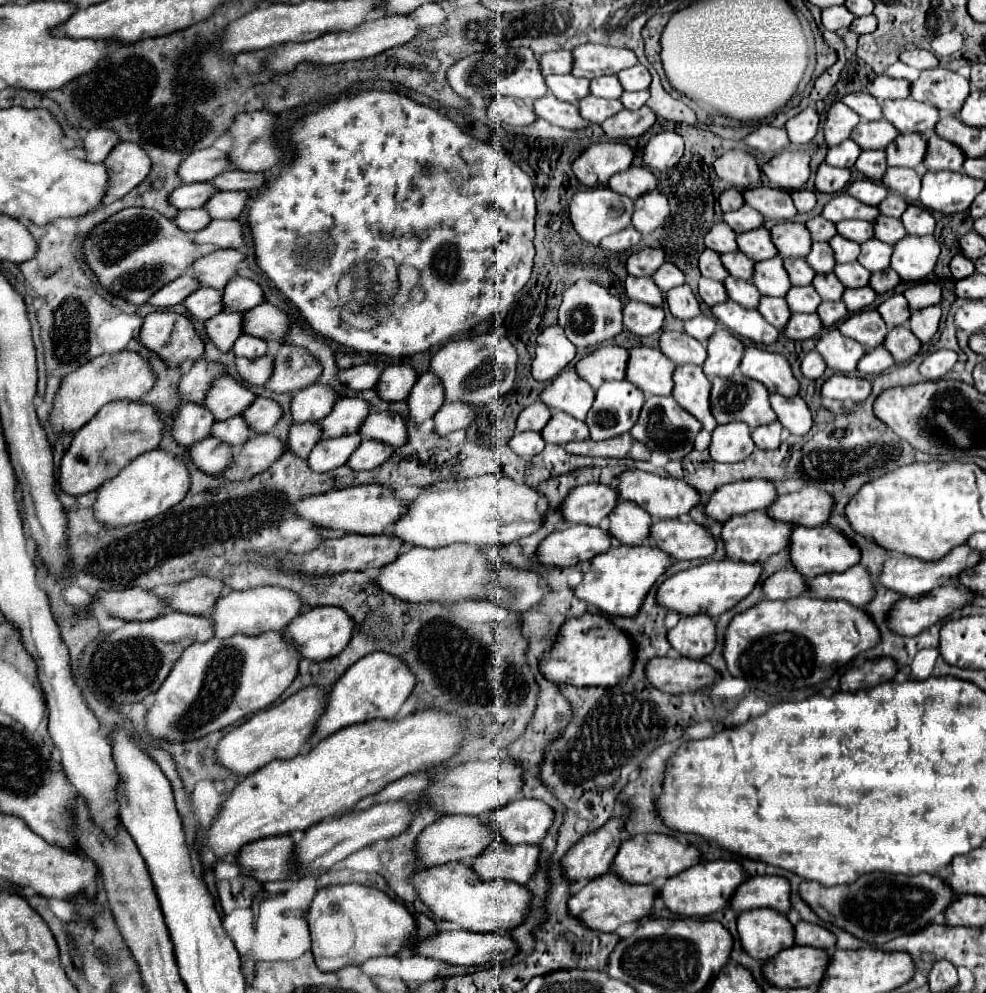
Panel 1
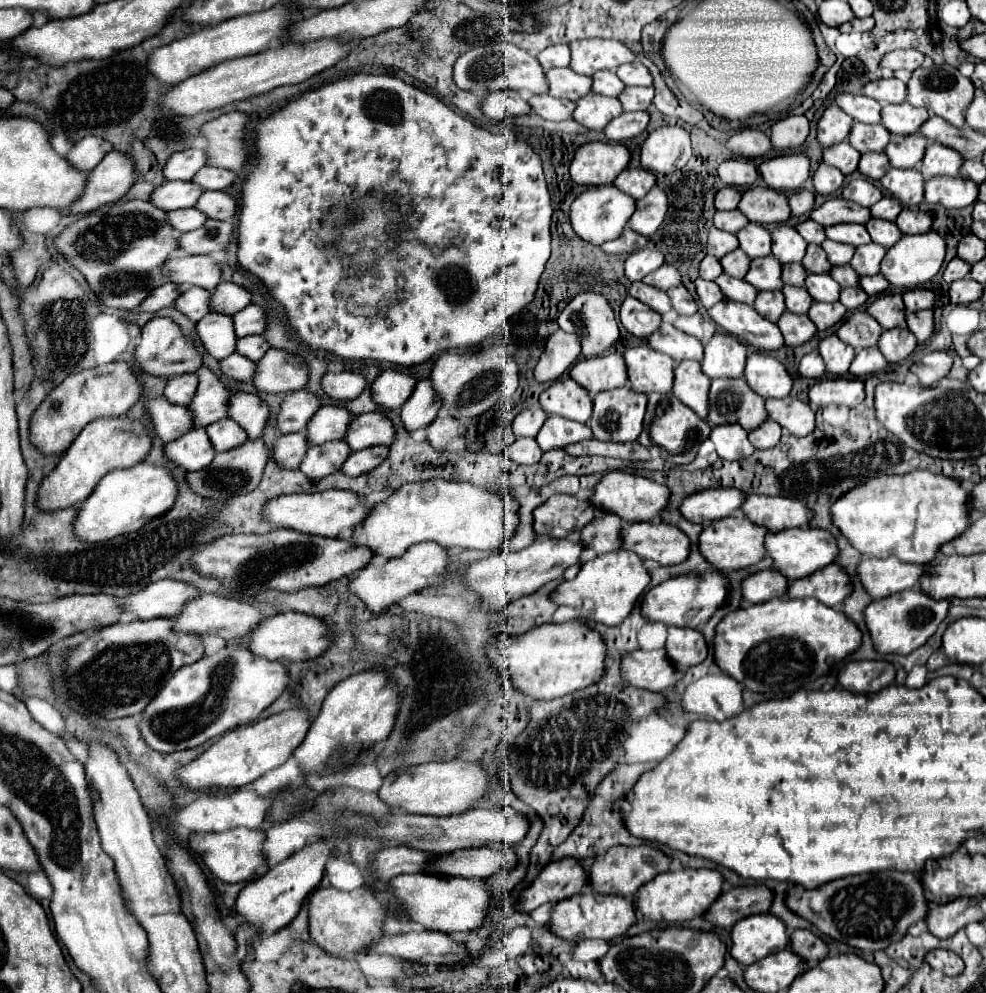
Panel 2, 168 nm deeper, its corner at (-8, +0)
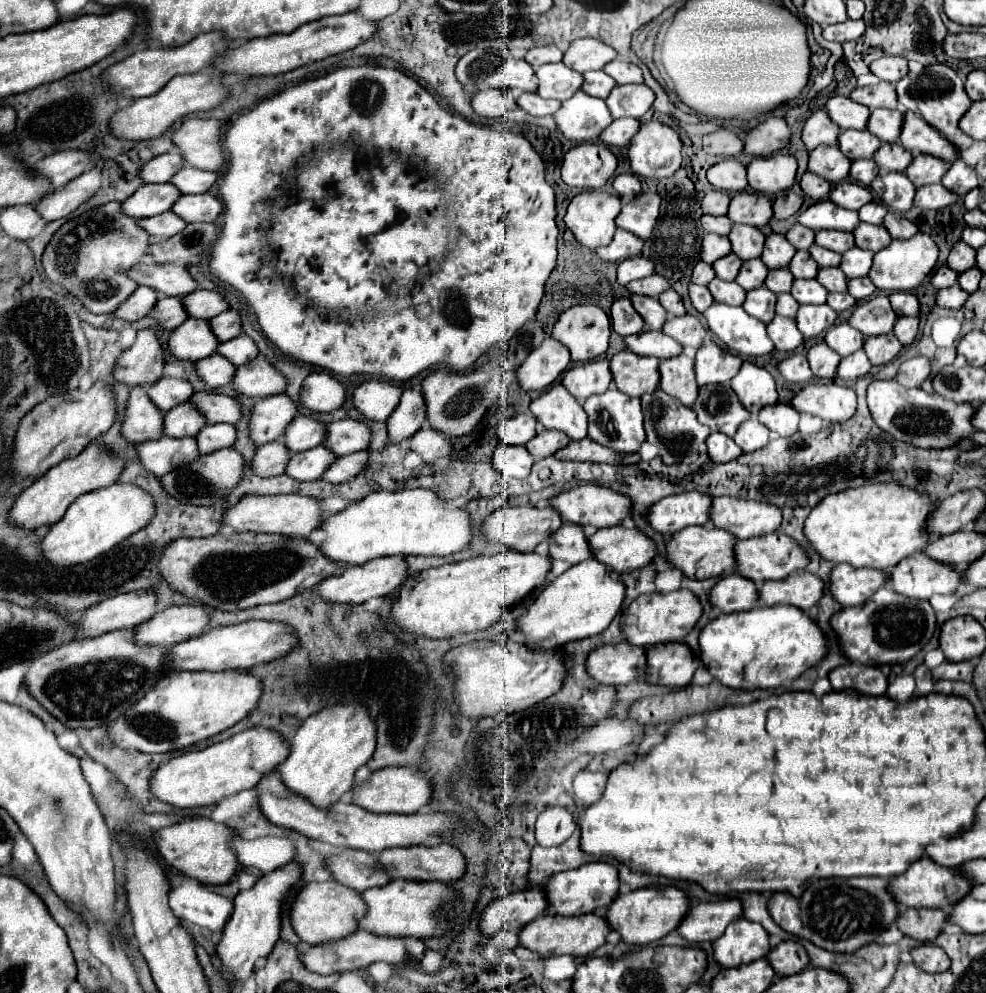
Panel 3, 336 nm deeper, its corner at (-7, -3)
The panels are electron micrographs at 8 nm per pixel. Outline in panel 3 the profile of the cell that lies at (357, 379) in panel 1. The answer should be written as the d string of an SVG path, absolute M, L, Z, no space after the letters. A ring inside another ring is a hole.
M312 372L302 382L300 402L312 412L332 412L342 406L344 398L344 386L326 372Z

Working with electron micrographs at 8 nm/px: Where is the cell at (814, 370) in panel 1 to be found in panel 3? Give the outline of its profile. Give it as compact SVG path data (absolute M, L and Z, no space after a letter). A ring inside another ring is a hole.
M794 354L786 360L782 360L776 368L782 374L782 378L788 382L806 384L806 382L812 382L812 378L814 378L814 374L808 368L808 360L804 354Z

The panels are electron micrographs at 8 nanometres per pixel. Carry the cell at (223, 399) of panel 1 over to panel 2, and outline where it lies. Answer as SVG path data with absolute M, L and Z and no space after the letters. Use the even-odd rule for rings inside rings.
M201 367L197 375L199 389L189 409L195 417L195 427L207 427L209 423L227 417L227 397L235 391L229 389L209 367Z

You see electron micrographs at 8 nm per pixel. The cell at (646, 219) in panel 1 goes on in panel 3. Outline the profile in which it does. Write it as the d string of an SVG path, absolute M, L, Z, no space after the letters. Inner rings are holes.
M644 192L634 196L634 200L630 200L622 208L616 226L646 240L654 230L658 214L660 214L660 196L656 192Z

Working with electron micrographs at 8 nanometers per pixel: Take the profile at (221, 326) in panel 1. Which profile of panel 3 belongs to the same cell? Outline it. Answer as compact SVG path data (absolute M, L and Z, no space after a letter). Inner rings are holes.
M186 318L186 322L172 330L168 338L168 348L178 360L196 362L200 358L214 354L216 346L218 340L212 334L210 324L198 318Z

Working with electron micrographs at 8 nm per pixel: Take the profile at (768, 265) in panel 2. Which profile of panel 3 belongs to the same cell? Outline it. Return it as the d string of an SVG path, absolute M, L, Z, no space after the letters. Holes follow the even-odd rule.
M756 258L756 260L746 260L740 268L740 274L736 278L736 282L744 288L744 290L754 290L754 288L760 288L764 284L768 276L768 268L766 264Z

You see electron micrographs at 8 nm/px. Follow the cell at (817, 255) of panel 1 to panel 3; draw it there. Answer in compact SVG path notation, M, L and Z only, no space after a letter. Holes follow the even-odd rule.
M804 250L794 254L788 268L790 268L794 278L816 278L816 274L818 274L818 264L814 264L810 254L804 252Z

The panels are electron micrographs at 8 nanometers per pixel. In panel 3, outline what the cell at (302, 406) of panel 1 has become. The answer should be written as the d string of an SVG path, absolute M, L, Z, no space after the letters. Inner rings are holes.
M286 394L262 398L252 406L248 420L248 436L256 446L274 442L284 434L286 424L290 424L294 416L296 406Z

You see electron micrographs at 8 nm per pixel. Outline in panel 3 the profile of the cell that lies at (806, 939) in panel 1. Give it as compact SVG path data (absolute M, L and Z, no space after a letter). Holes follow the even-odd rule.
M792 940L774 946L766 958L778 976L790 976L802 972L808 966L808 956L804 946Z

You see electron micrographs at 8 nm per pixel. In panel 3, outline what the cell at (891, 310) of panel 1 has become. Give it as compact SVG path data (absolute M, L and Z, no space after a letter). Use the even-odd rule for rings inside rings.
M878 294L878 296L872 296L868 302L856 304L846 322L858 332L862 332L864 336L880 336L880 334L892 332L896 318L898 316L890 306L888 296Z

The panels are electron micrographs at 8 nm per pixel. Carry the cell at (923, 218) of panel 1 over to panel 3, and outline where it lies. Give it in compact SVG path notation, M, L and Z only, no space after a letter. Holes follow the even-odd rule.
M888 212L882 224L888 228L892 238L910 238L910 236L914 236L918 232L916 224L912 224L902 214L896 214L896 212Z

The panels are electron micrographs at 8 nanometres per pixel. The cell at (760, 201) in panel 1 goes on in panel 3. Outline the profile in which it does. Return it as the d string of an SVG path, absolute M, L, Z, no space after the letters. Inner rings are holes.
M740 192L732 196L726 216L734 224L750 224L758 228L772 218L772 202L756 192Z

